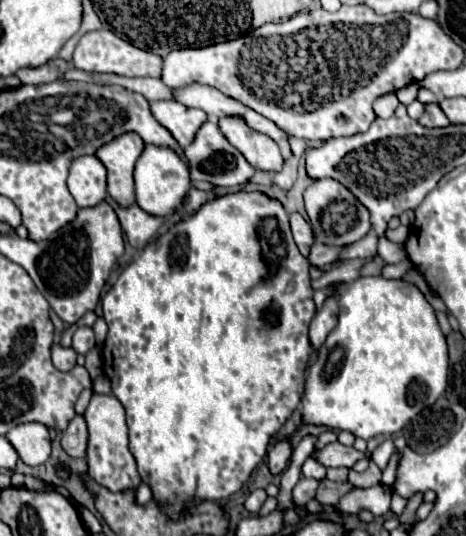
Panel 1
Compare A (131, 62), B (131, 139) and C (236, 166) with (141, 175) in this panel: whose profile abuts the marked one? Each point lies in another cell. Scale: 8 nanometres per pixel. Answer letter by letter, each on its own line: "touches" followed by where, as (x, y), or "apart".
A: apart
B: touches (133, 174)
C: touches (188, 171)

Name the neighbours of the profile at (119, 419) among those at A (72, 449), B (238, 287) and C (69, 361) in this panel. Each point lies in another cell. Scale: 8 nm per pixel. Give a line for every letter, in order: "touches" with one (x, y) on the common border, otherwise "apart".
A: touches (87, 434)
B: touches (128, 435)
C: apart

